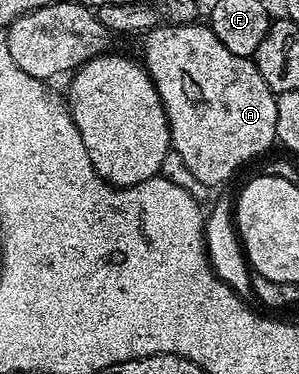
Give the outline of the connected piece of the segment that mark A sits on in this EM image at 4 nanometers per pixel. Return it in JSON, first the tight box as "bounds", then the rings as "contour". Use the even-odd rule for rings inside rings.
{"bounds":[141,22,277,186],"contour":[[[167,22],[148,31],[142,40],[141,60],[165,106],[171,131],[171,147],[177,154],[181,154],[181,159],[189,165],[189,171],[199,181],[212,186],[223,184],[242,164],[249,163],[271,143],[276,143],[277,94],[267,85],[265,78],[261,78],[261,70],[257,70],[254,59],[234,56],[225,50],[225,46],[221,46],[221,38],[217,38],[211,27],[202,22]]]}

